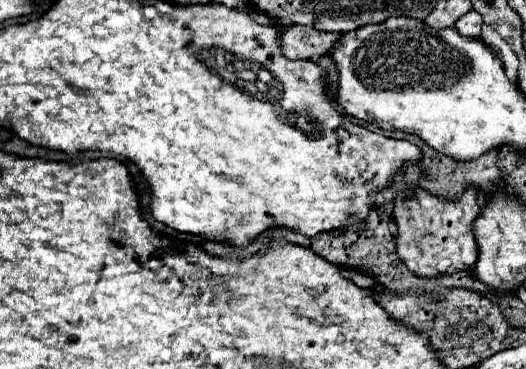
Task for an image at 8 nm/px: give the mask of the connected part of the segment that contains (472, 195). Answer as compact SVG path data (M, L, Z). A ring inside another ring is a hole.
M417 189L413 195L393 199L393 223L397 227L395 243L399 259L421 277L455 273L471 269L477 261L477 243L471 231L473 219L479 215L479 201L475 189L467 189L463 197L447 201L435 197L425 189Z

